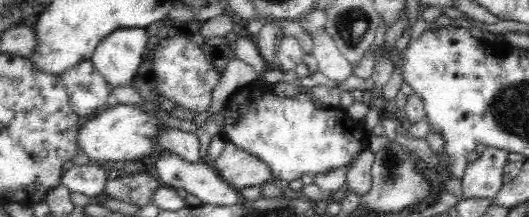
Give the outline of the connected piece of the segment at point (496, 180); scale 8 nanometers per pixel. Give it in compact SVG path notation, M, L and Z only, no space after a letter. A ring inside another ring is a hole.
M488 147L481 156L465 168L461 178L461 198L463 200L489 198L504 184L502 180L503 165L507 163L508 152L505 149Z

